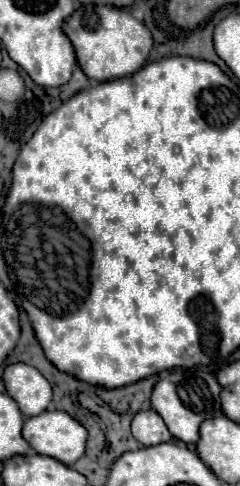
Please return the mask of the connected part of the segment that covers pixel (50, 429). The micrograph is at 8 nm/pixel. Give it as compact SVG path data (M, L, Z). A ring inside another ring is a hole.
M44 411L24 421L22 437L38 455L54 457L72 467L84 455L88 433L68 413Z

